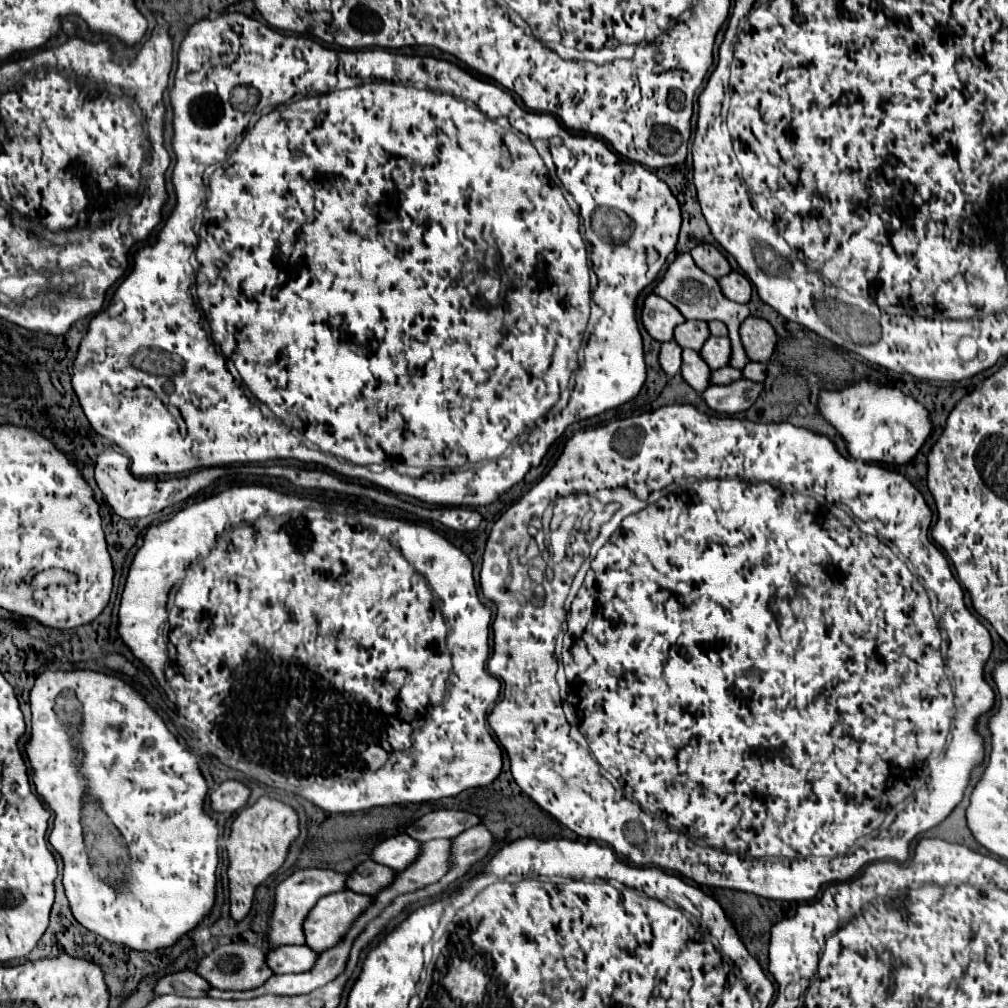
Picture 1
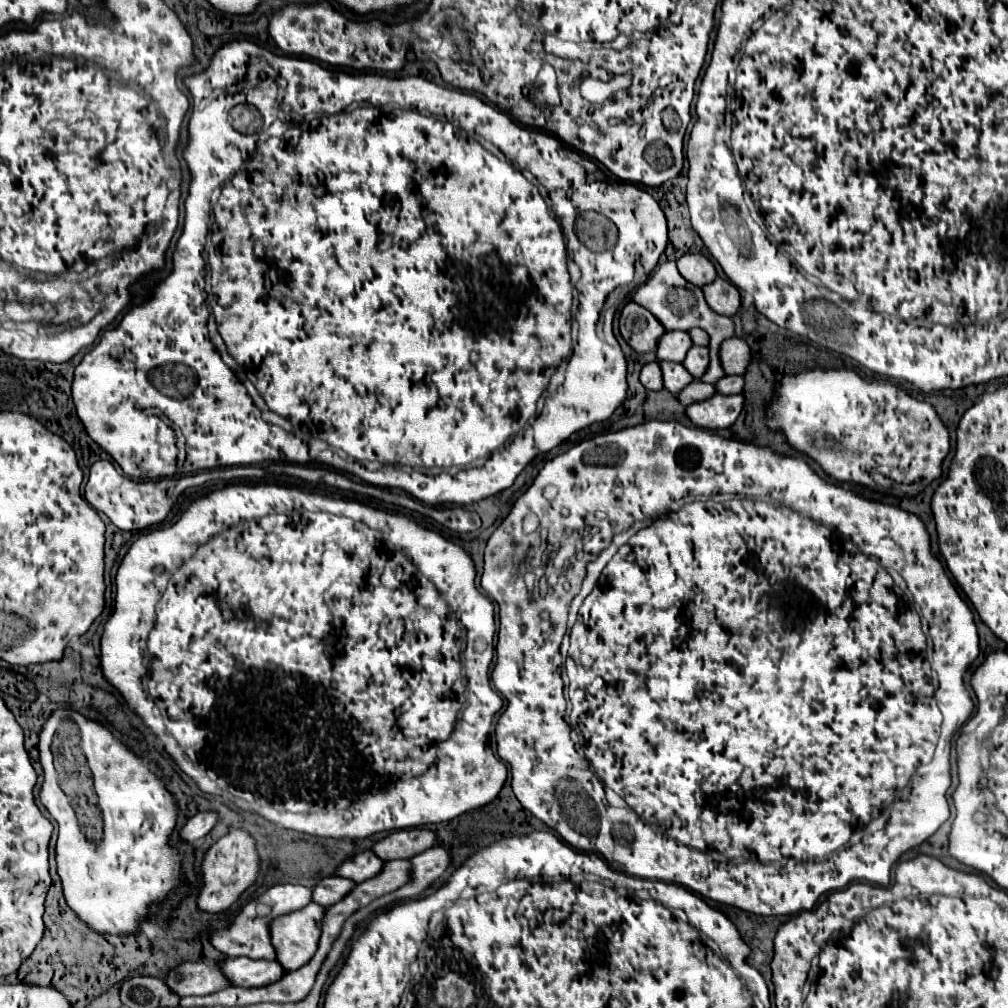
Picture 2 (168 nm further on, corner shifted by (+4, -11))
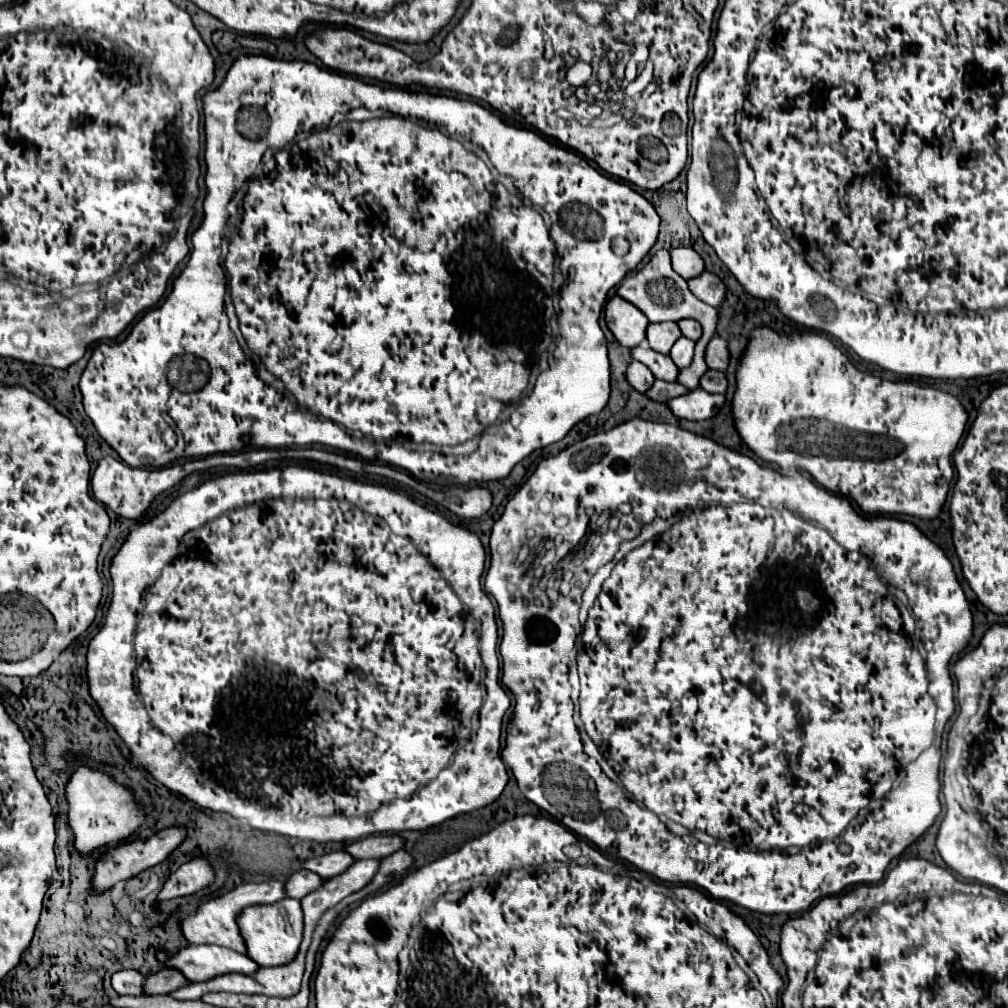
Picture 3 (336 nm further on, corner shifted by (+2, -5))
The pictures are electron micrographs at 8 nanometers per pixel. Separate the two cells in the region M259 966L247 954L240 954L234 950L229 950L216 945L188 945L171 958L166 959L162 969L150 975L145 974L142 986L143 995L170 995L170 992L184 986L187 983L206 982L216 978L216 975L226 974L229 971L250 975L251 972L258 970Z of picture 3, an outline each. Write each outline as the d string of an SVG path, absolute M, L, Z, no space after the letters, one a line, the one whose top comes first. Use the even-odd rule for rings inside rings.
M188 945L166 959L164 967L178 970L187 983L206 982L229 971L250 975L259 968L247 954L216 945Z
M162 967L155 973L145 974L142 992L147 996L170 995L170 992L185 984L187 984L187 980L182 977L182 973L178 973L178 970Z

